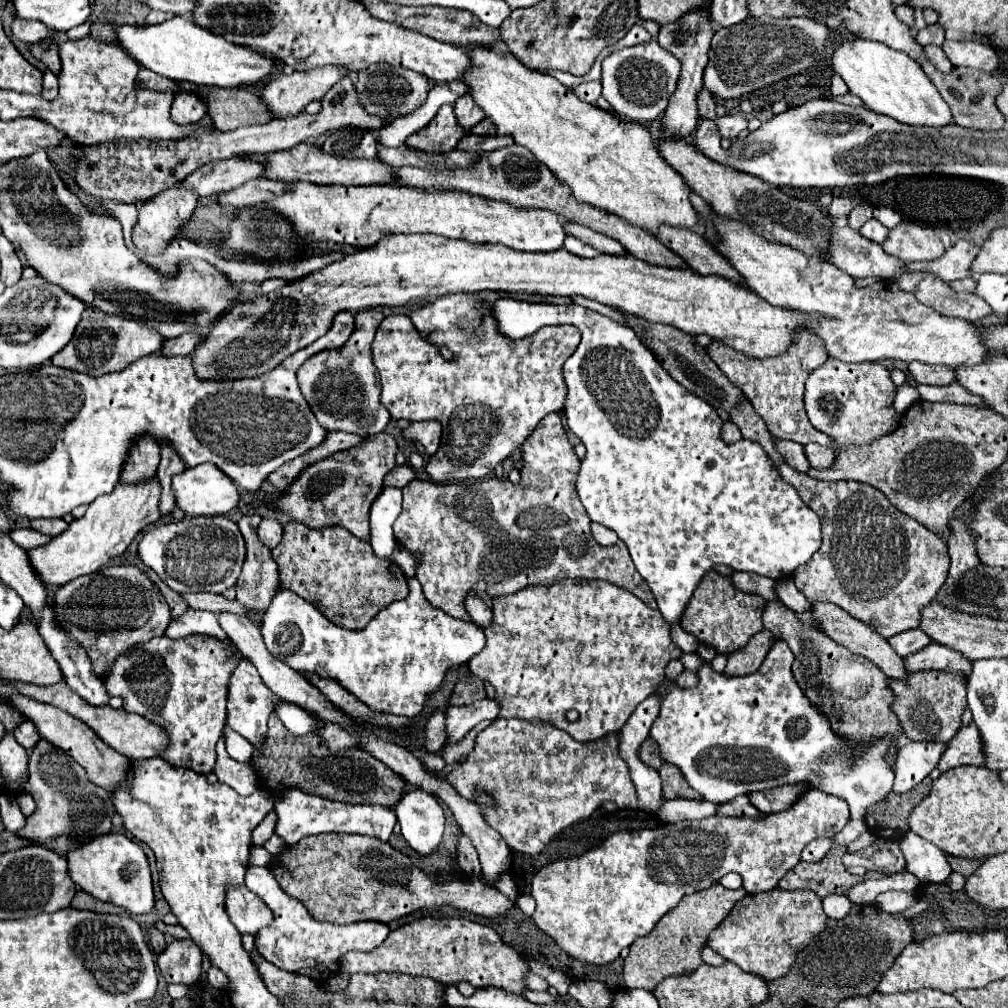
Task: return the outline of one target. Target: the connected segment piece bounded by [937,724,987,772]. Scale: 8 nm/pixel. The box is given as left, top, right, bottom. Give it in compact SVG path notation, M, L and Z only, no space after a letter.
M969 724L963 726L949 742L945 748L941 760L939 760L939 770L947 772L955 766L971 764L971 766L985 766L985 750L983 750L983 740L981 732L977 732L977 726Z

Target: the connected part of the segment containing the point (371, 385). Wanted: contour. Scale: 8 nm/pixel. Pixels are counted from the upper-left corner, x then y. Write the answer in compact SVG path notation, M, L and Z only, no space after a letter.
M379 310L357 312L355 330L341 348L319 352L297 370L299 388L309 402L317 422L327 432L341 430L359 436L371 436L383 432L387 422L391 420L387 408L379 402L381 382L377 376L377 368L371 362L371 342L383 318L383 312Z

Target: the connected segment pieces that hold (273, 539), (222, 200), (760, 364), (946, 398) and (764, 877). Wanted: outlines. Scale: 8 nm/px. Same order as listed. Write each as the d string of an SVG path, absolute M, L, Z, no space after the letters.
M263 518L259 524L259 540L269 546L275 548L281 542L283 536L283 524L275 518Z
M257 178L249 180L239 188L233 188L229 192L219 194L219 204L221 206L233 206L233 208L245 208L245 206L255 206L261 202L267 202L275 198L277 194L283 192L283 182L277 180L267 180L267 178Z
M801 330L801 332L797 332L797 336L793 336L793 344L785 352L781 352L781 356L771 356L771 358L763 358L763 360L745 356L743 352L737 352L733 348L721 344L719 340L713 340L707 346L707 354L723 370L723 374L745 392L745 396L753 404L755 412L765 420L769 432L775 438L793 440L803 446L809 442L817 442L821 446L831 446L829 438L811 426L811 422L807 420L805 406L803 406L803 390L805 390L807 376L829 358L825 346L821 344L821 338L813 336L807 330Z
M957 382L955 384L947 384L947 386L927 386L927 384L919 384L917 392L921 396L921 400L927 402L957 402L957 404L975 404L975 406L983 406L983 400L969 394L965 388L961 388Z
M809 790L789 810L765 816L763 820L711 816L705 820L685 820L657 828L645 828L639 832L615 832L595 850L589 850L583 856L551 862L535 874L531 884L531 896L537 902L533 920L569 956L595 966L609 964L623 948L631 946L637 938L647 936L655 924L681 902L683 896L709 888L729 872L743 876L743 888L749 894L777 888L785 872L801 860L801 850L811 840L833 838L843 830L847 820L849 808L845 800L819 790Z

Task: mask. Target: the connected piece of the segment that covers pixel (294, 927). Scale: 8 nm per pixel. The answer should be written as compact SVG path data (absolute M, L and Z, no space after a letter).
M249 868L245 874L245 886L255 894L261 894L263 902L267 902L267 906L275 914L273 924L263 928L255 938L257 950L265 960L293 974L305 974L317 980L329 978L329 974L337 970L337 962L345 952L375 950L391 932L387 924L375 920L363 920L353 924L329 924L327 920L313 920L313 916L309 916L309 910L297 898L291 898L281 890L269 868Z

